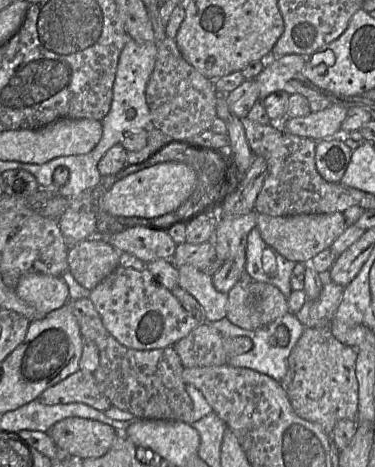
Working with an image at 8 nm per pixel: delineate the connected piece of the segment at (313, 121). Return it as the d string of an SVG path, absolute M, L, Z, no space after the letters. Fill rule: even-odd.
M332 103L328 108L312 112L307 116L284 119L281 128L290 134L320 141L337 137L341 139L341 124L348 108L342 104Z

